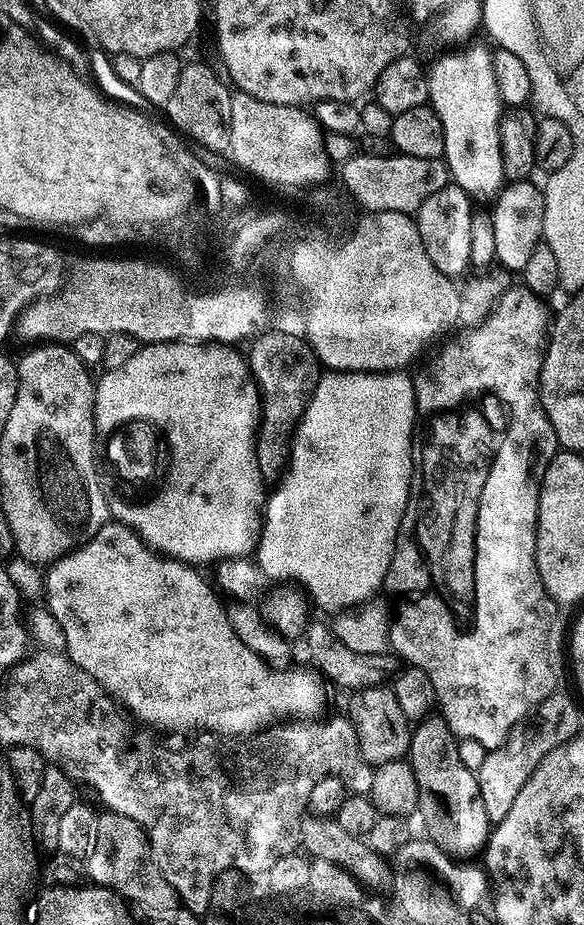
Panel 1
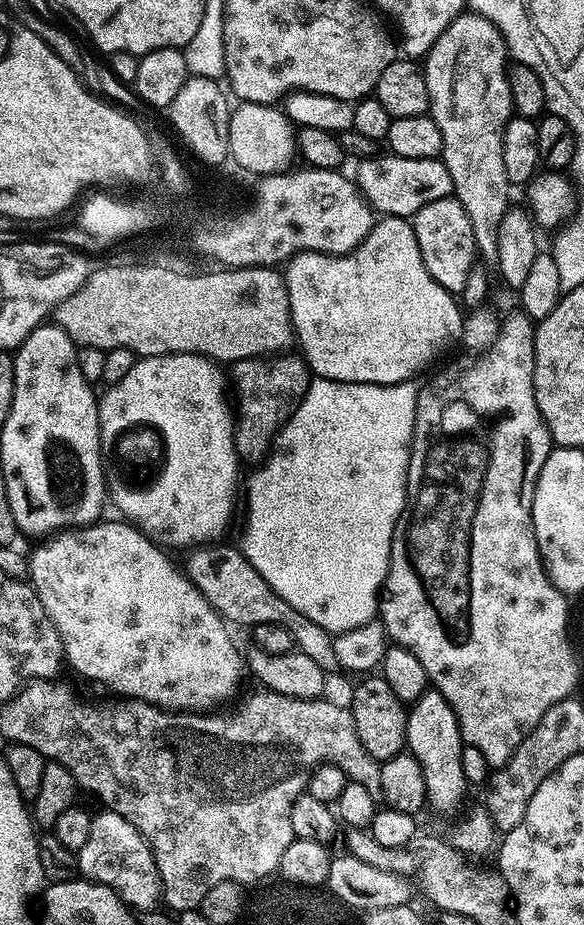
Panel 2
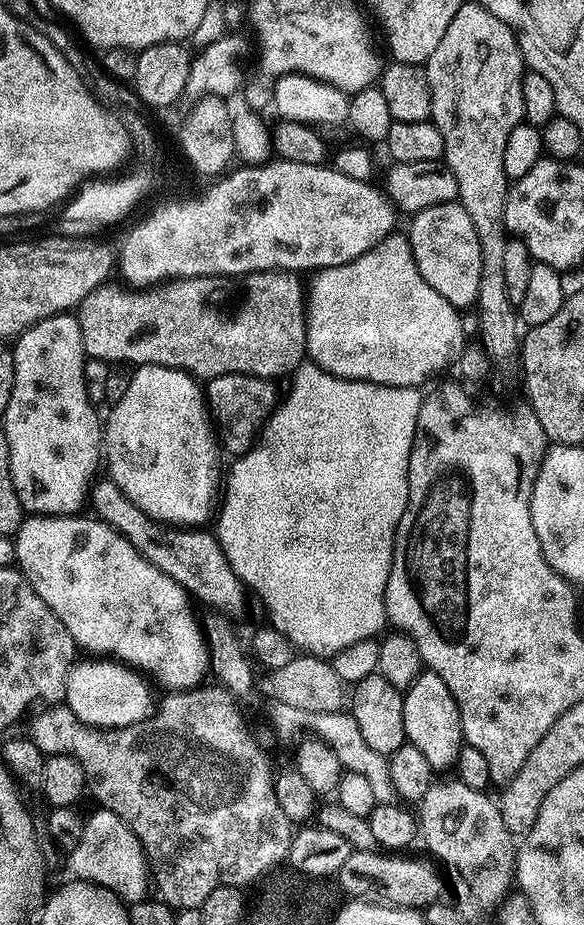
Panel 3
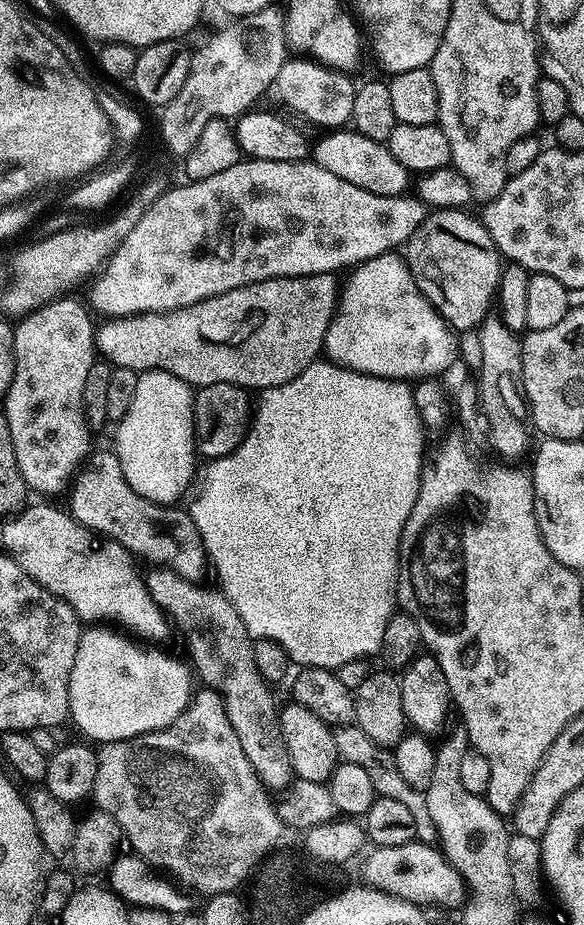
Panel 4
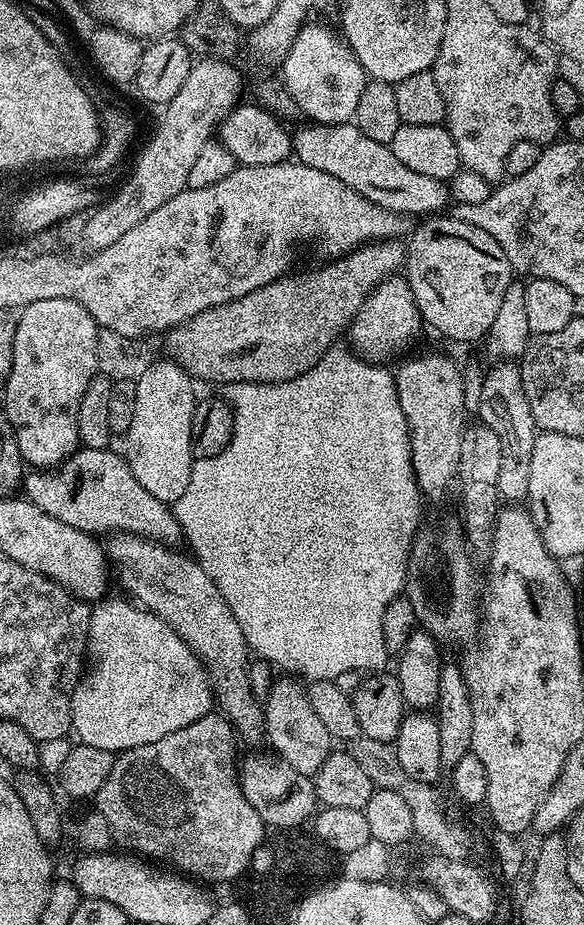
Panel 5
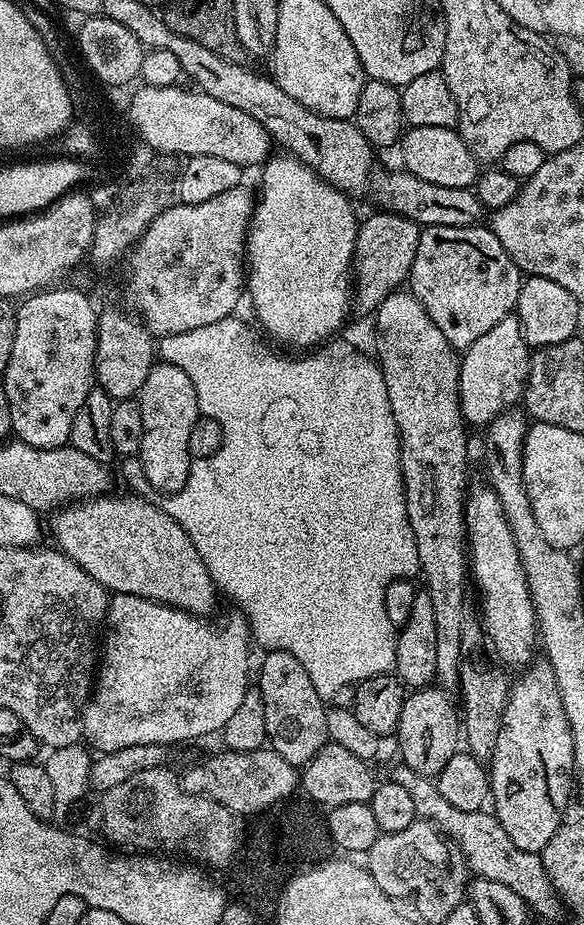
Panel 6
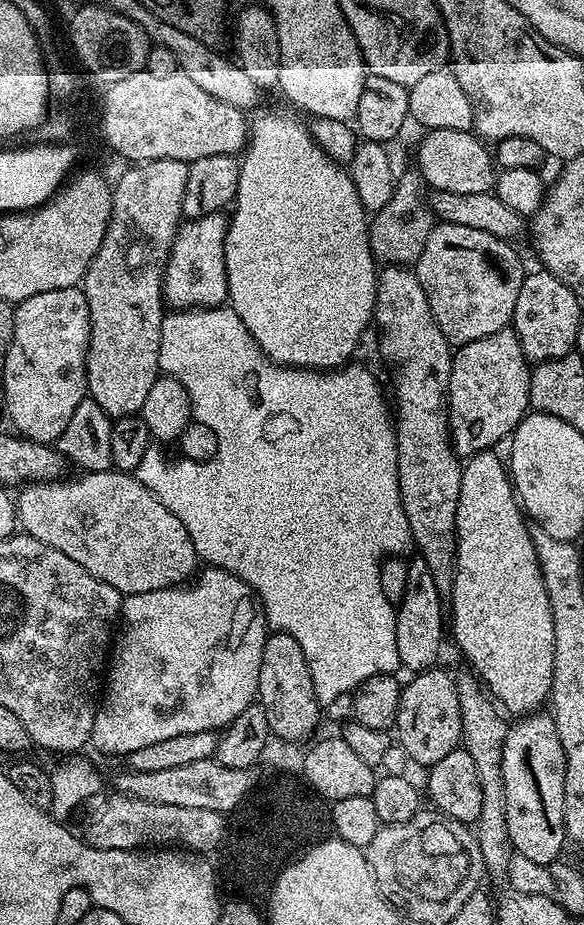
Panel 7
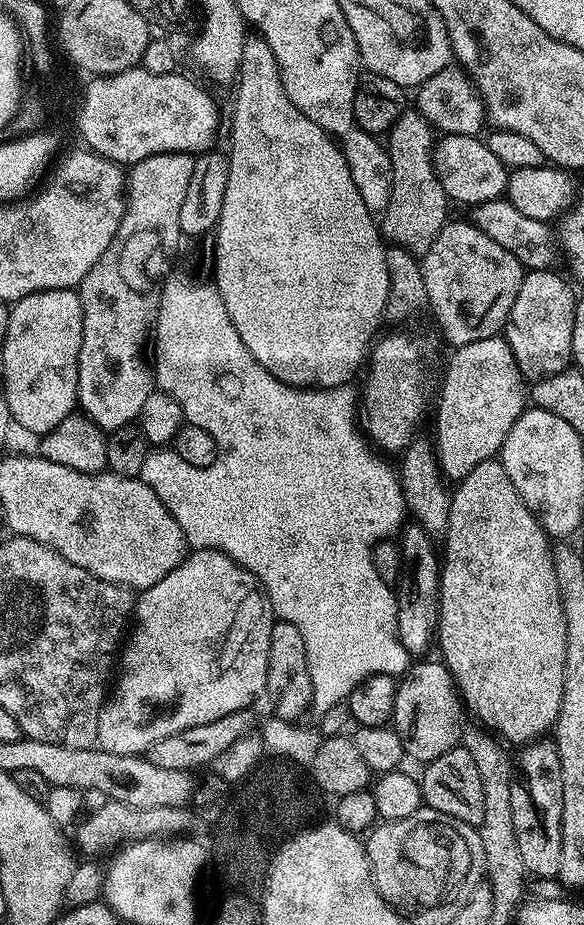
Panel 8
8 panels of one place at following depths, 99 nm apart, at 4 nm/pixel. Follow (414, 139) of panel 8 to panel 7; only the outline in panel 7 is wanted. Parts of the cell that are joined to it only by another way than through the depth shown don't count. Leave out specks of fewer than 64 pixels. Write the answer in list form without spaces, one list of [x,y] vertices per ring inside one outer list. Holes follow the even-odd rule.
[[[411,171],[396,176],[396,188],[390,202],[386,202],[384,209],[371,217],[368,225],[372,254],[384,266],[415,266],[418,258],[422,258],[422,250],[426,250],[426,238],[430,238],[434,227],[424,179],[419,171]]]

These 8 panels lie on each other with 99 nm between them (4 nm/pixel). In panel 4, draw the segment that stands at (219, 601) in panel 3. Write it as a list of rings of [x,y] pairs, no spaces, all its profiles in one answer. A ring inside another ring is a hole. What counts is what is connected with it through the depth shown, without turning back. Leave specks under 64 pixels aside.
[[[93,451],[88,459],[80,465],[80,471],[76,473],[71,485],[72,508],[70,515],[82,526],[109,540],[118,542],[122,547],[131,552],[133,557],[141,561],[149,560],[156,568],[169,568],[175,576],[181,576],[184,580],[203,581],[204,568],[206,572],[206,557],[204,555],[204,543],[194,526],[189,511],[180,509],[180,506],[170,504],[155,504],[146,498],[142,498],[129,484],[122,474],[122,466],[118,462],[115,451]]]

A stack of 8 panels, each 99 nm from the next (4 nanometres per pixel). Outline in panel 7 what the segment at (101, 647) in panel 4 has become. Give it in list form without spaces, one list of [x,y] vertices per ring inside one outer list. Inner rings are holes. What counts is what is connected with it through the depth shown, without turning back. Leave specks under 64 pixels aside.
[[[208,566],[199,573],[198,578],[191,581],[190,586],[150,590],[146,594],[134,594],[133,596],[125,595],[120,605],[120,620],[122,627],[115,637],[114,647],[110,652],[110,667],[106,672],[106,691],[102,696],[102,706],[96,709],[96,717],[92,727],[91,743],[96,744],[98,751],[109,752],[112,756],[124,758],[134,750],[142,750],[142,746],[154,746],[154,742],[162,742],[166,738],[175,738],[178,734],[198,734],[199,732],[224,730],[228,727],[228,724],[238,718],[238,714],[242,714],[242,710],[246,710],[257,699],[260,690],[258,674],[262,666],[264,644],[269,638],[270,629],[252,588],[246,582],[239,580],[234,574],[230,574],[221,568]]]

